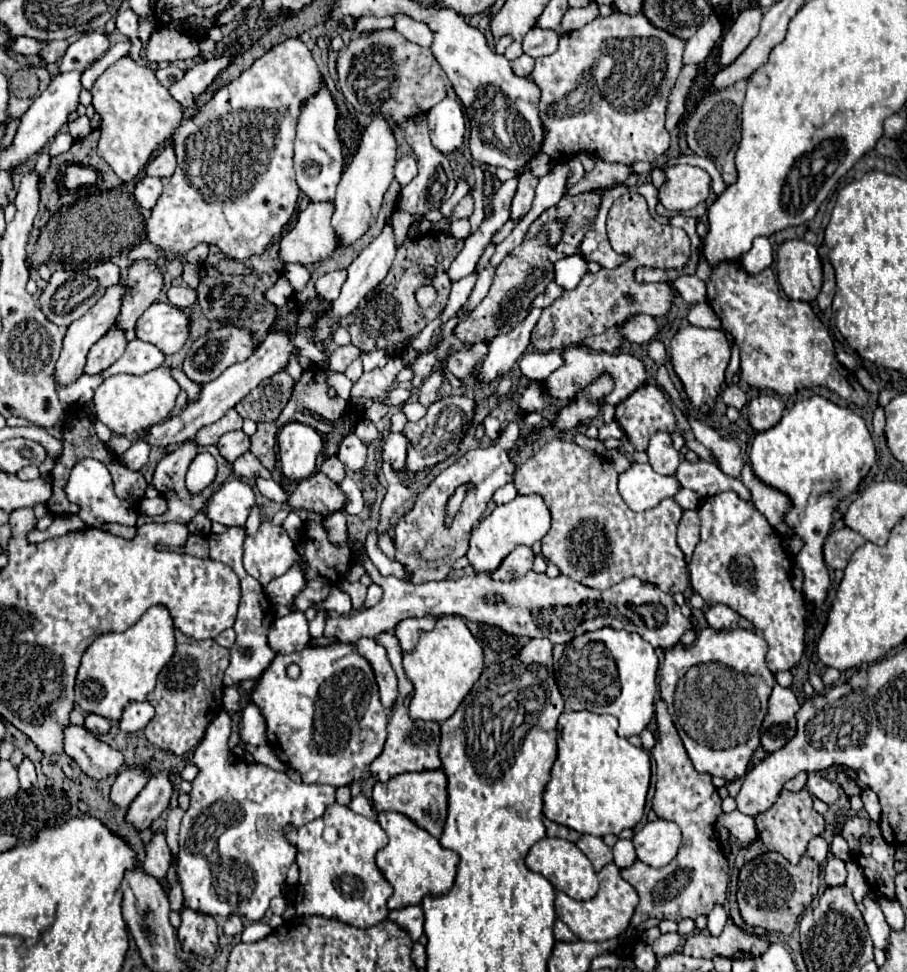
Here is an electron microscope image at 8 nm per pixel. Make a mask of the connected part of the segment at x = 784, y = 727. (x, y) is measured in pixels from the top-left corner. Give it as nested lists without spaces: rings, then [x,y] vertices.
[[[774,685],[768,703],[768,715],[760,729],[760,741],[764,751],[772,753],[784,747],[794,737],[798,709],[800,703],[792,689]]]

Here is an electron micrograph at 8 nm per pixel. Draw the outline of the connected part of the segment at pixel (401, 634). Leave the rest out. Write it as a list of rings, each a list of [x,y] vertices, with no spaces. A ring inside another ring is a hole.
[[[428,613],[428,617],[408,617],[404,621],[400,621],[400,625],[396,625],[394,635],[400,639],[402,651],[412,651],[418,643],[420,633],[424,631],[432,631],[436,625],[436,617],[432,617]]]

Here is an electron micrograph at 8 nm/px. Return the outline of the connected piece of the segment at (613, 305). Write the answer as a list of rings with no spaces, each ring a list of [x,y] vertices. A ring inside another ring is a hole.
[[[632,267],[600,269],[598,273],[586,273],[580,285],[572,291],[564,291],[550,307],[546,307],[532,331],[532,345],[538,351],[562,349],[564,345],[576,345],[584,337],[600,335],[616,323],[622,323],[632,313],[646,313],[652,317],[666,317],[670,313],[676,291],[668,283],[640,285],[634,281]]]

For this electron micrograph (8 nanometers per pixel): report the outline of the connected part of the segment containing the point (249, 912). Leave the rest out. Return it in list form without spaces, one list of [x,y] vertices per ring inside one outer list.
[[[220,711],[208,725],[204,739],[194,751],[194,765],[200,769],[192,781],[190,807],[180,825],[180,853],[178,853],[178,877],[184,893],[184,905],[208,913],[208,915],[240,915],[250,921],[264,917],[272,897],[284,893],[286,871],[294,863],[296,849],[286,841],[282,827],[286,823],[304,825],[320,817],[328,805],[334,803],[336,789],[332,785],[308,785],[296,783],[286,773],[274,771],[262,763],[238,761],[228,751],[230,739],[230,715]]]

